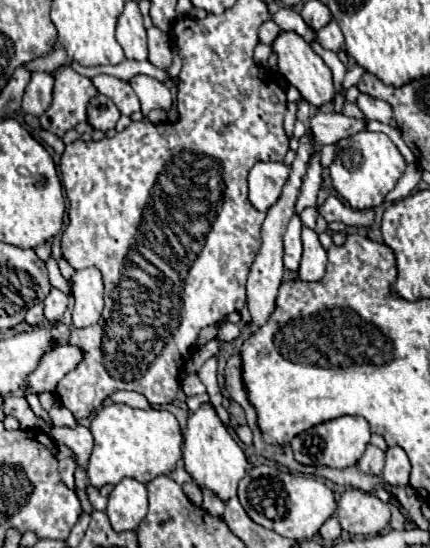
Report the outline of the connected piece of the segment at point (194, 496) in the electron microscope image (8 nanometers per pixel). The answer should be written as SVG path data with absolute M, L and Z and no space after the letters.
M185 482L183 486L183 492L189 496L189 500L197 506L201 506L201 500L203 500L203 494L201 494L201 488L195 484L195 482Z

